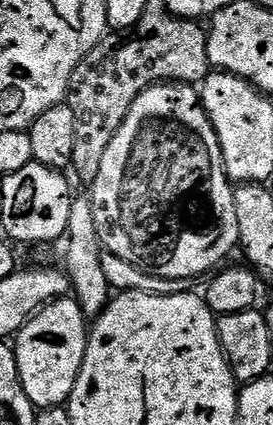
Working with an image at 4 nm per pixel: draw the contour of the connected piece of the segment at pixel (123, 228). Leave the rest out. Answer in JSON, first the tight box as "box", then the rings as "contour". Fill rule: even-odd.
{"box":[88,83,240,279],"contour":[[[163,83],[146,89],[132,103],[124,123],[112,135],[112,143],[104,151],[104,159],[100,159],[100,171],[96,171],[96,179],[89,186],[88,196],[92,215],[96,219],[98,240],[101,241],[103,250],[112,255],[120,255],[120,259],[128,259],[136,267],[148,271],[152,275],[160,275],[164,279],[198,279],[201,273],[209,274],[223,264],[222,261],[230,252],[239,248],[238,236],[240,223],[236,223],[236,203],[234,202],[235,186],[224,167],[224,155],[220,151],[220,139],[208,119],[202,106],[199,90],[190,83]]]}

